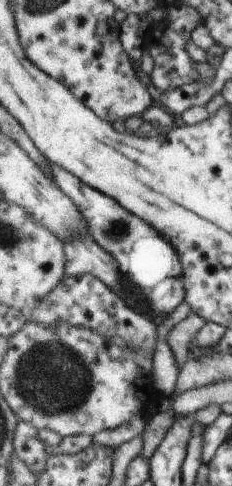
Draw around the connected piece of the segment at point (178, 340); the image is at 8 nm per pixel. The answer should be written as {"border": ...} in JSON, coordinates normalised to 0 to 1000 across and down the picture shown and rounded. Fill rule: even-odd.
{"border":[[[832,642],[810,652],[806,658],[772,665],[746,679],[728,685],[724,702],[763,733],[763,745],[793,753],[823,741],[823,733],[836,726],[819,716],[823,704],[836,704],[849,691],[849,667],[892,667],[897,658],[884,652],[866,654],[858,646]]]}

